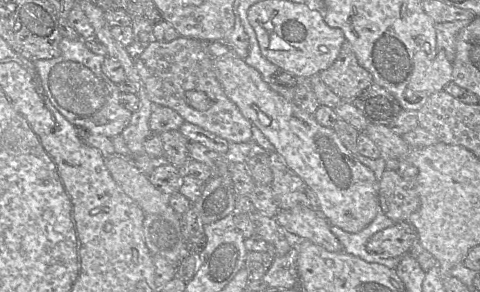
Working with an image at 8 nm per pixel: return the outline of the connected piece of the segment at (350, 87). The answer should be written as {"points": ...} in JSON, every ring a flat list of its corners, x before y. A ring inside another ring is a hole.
{"points":[[347,40,336,61,321,71,319,77,342,100,353,100,374,82,372,75,359,64]]}

